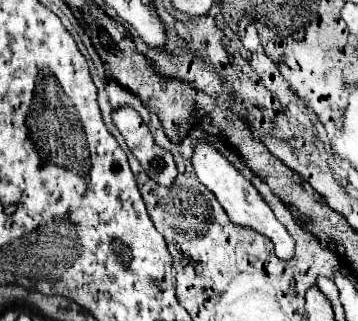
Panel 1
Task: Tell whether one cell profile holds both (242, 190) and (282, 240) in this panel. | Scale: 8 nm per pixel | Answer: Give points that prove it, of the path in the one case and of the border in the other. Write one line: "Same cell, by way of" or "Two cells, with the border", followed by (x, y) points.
Same cell, by way of (244, 206)

